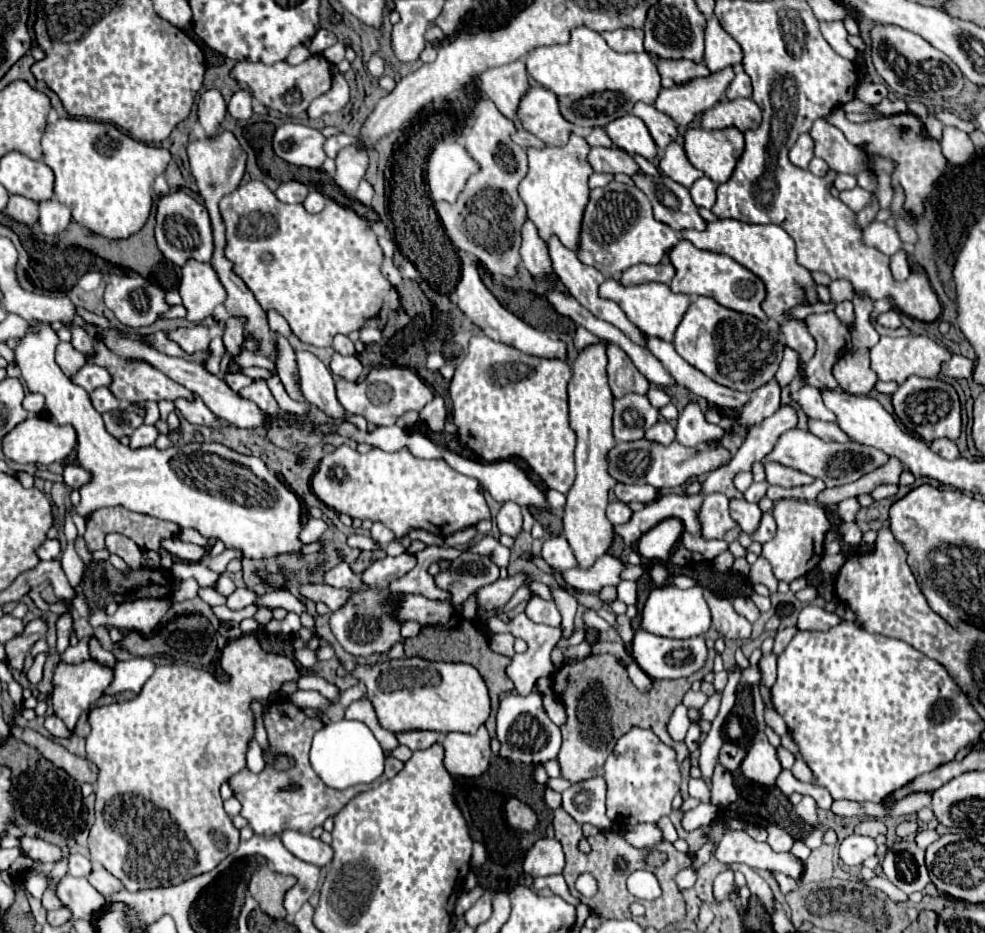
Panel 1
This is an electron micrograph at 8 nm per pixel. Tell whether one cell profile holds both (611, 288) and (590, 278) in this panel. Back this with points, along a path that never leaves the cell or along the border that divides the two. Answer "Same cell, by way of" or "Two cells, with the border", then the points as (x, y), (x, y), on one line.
Two cells, with the border (605, 277), (598, 294), (602, 298), (616, 302), (622, 309), (622, 312), (626, 314), (626, 318), (645, 335)

